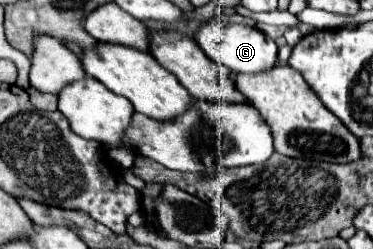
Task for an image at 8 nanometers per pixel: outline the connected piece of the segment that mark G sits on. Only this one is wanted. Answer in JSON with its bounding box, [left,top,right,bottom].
[194,19,276,73]

